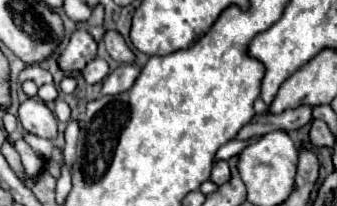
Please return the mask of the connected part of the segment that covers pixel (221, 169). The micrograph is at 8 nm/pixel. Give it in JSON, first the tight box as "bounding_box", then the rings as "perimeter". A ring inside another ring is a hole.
{"bounding_box":[211,160,231,186],"perimeter":[[[227,160],[215,162],[213,172],[211,172],[211,180],[213,180],[217,186],[221,186],[221,184],[225,184],[225,182],[231,180],[231,170],[229,170],[229,162],[227,162]]]}

